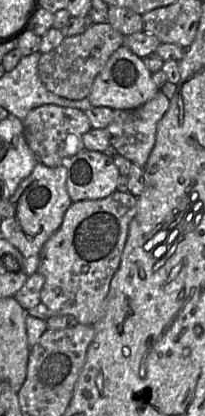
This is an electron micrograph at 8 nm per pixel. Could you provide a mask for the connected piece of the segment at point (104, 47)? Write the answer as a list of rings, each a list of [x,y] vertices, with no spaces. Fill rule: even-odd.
[[[109,23],[92,24],[79,35],[65,37],[62,43],[38,61],[38,74],[46,89],[70,100],[88,97],[93,82],[104,68],[110,56],[123,44],[124,35]]]

